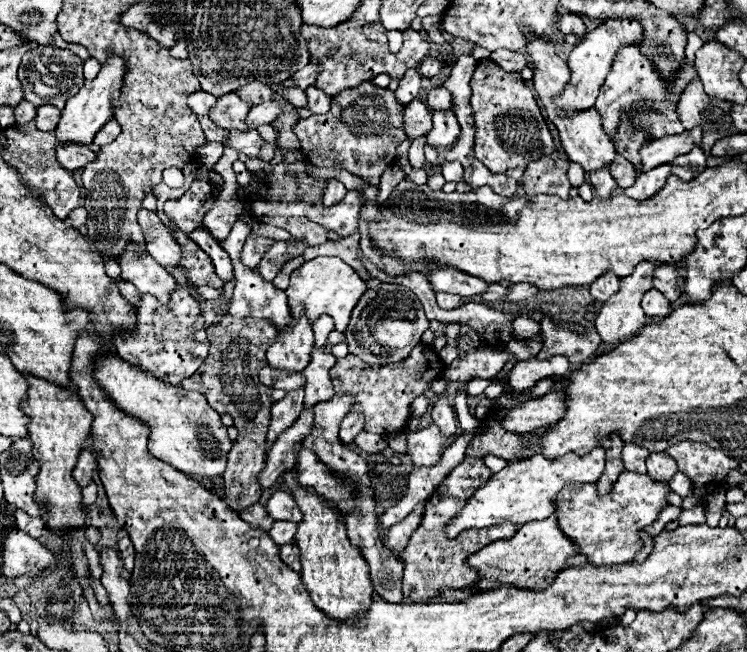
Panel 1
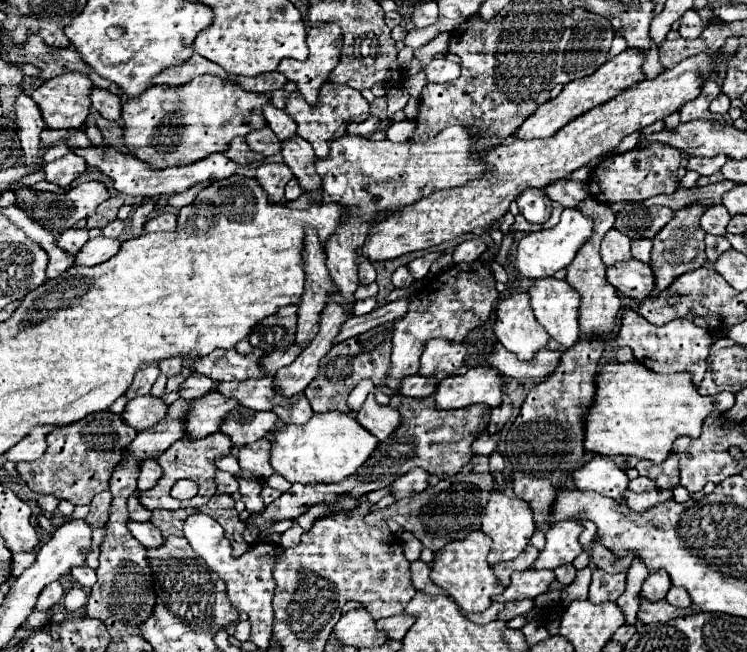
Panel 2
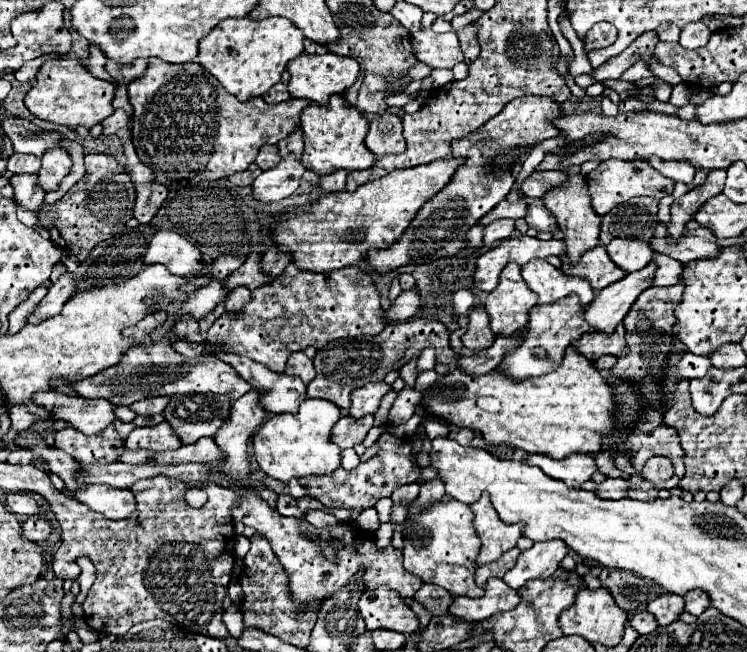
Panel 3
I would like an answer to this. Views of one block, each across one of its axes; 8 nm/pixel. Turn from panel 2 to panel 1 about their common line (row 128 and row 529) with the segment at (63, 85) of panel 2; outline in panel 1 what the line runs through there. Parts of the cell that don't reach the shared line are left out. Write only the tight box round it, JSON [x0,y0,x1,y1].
[20,372,92,536]

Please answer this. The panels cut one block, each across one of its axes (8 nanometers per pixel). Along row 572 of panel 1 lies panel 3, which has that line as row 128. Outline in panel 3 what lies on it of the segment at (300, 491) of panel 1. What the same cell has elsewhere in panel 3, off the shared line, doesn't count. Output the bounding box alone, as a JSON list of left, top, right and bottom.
[302,95,376,176]

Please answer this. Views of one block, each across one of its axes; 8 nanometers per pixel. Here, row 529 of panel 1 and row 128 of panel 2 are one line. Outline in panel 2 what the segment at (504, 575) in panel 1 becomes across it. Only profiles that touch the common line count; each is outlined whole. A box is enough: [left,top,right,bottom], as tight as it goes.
[516,50,646,140]

